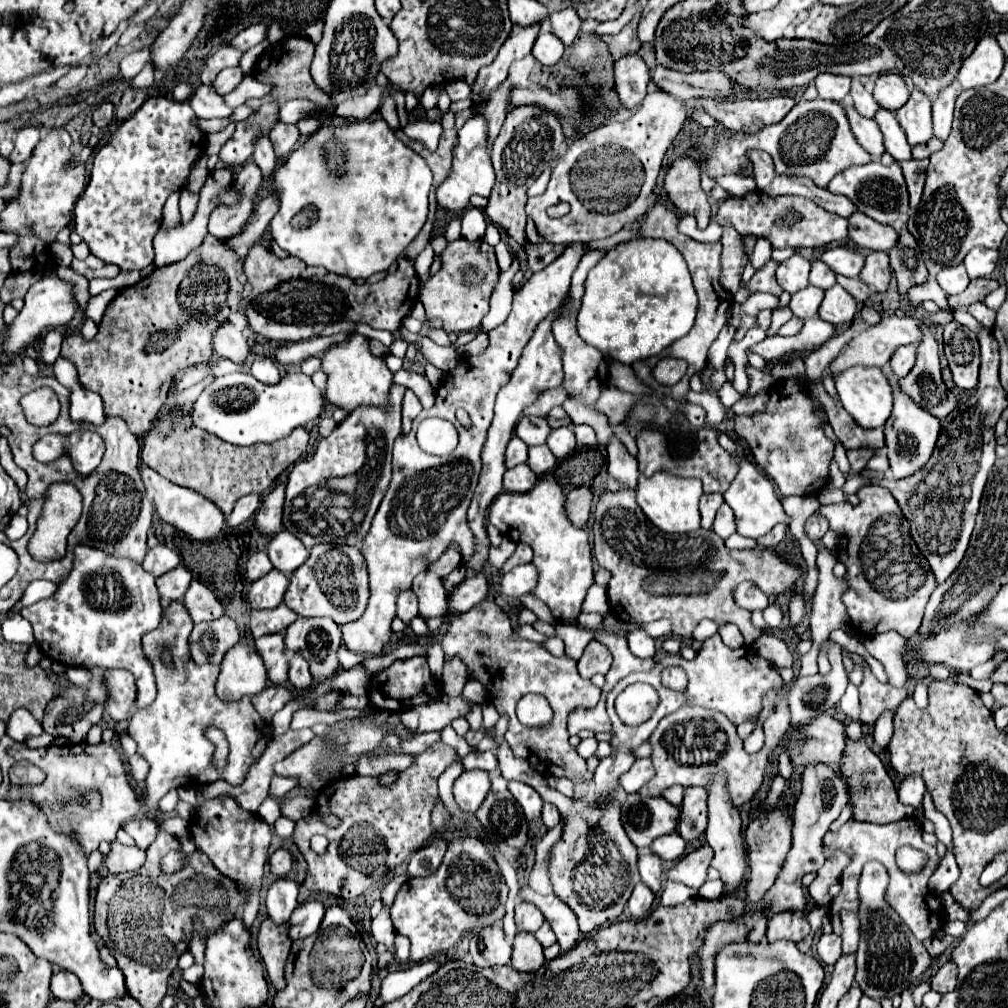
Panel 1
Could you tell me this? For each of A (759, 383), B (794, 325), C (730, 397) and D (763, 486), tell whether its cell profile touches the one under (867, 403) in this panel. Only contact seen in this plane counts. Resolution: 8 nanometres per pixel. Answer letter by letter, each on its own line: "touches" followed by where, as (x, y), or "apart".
A: apart
B: apart
C: apart
D: apart

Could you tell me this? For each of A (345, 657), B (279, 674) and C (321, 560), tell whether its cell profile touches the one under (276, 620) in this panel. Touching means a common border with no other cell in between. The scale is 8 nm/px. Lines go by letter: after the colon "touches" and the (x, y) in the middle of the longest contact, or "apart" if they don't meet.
A: apart
B: touches (268, 634)
C: touches (290, 608)

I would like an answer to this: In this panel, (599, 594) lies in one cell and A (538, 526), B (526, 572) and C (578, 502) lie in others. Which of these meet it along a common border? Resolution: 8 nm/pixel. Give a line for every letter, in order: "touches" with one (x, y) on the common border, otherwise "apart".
A: touches (585, 596)
B: apart
C: apart

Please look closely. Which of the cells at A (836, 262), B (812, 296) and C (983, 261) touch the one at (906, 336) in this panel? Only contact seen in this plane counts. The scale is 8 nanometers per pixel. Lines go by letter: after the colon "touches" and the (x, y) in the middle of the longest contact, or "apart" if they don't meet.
A: apart
B: apart
C: apart

